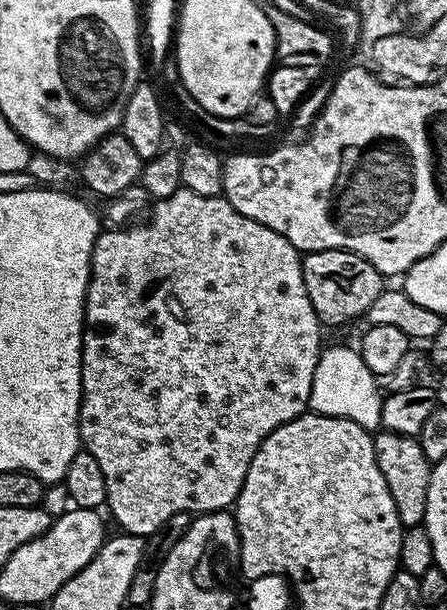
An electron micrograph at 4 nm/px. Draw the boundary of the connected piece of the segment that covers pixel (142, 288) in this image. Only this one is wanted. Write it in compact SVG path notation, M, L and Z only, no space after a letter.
M180 187L177 191L173 191L173 195L169 195L160 201L155 201L149 210L149 216L142 223L129 225L125 229L108 228L106 231L100 232L93 247L93 255L91 256L91 278L87 284L87 302L83 308L83 366L81 367L83 398L79 404L79 440L82 448L86 450L86 452L91 453L93 459L97 459L97 464L101 467L101 475L105 475L105 491L107 492L106 508L108 510L111 509L112 515L115 516L116 523L120 525L118 528L122 530L122 532L132 533L134 537L146 539L151 536L153 531L157 531L157 527L161 527L166 521L173 519L173 515L177 515L178 513L189 513L192 515L218 513L220 511L230 510L232 506L234 506L236 499L239 497L241 487L243 486L245 475L249 471L249 463L253 463L253 455L257 451L257 447L261 447L263 440L267 438L274 429L281 427L285 423L289 423L294 417L299 417L302 413L308 412L311 404L313 375L317 371L317 363L319 362L321 352L319 329L321 330L319 316L317 315L317 311L313 311L313 303L309 303L309 291L305 291L303 263L299 250L293 247L293 243L289 243L289 239L277 235L277 231L273 231L269 227L265 227L261 223L257 223L253 219L241 215L228 203L226 197L222 195L206 197L205 195L197 195L197 191L189 191L188 189Z

